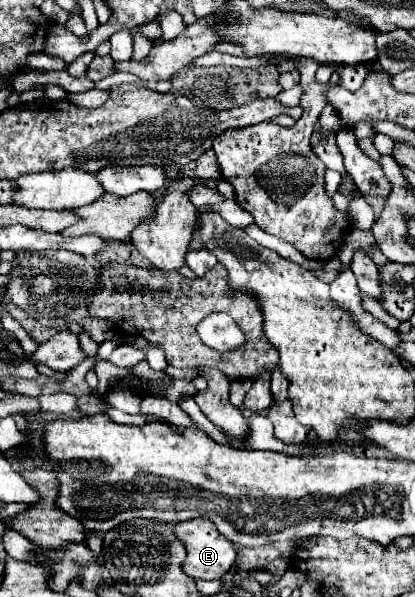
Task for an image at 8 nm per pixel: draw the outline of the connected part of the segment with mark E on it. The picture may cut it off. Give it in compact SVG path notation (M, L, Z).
M207 518L177 522L173 526L173 534L185 544L187 558L185 558L181 568L187 576L201 578L201 580L221 580L233 568L233 562L235 562L235 556L237 556L233 542L229 542L225 536L221 536L217 532L217 528L213 526L213 522L209 522Z

